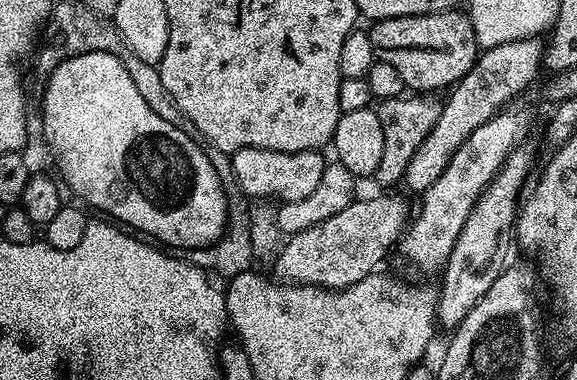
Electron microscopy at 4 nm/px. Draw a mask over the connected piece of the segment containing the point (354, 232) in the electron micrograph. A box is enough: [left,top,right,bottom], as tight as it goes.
[275,192,410,289]

